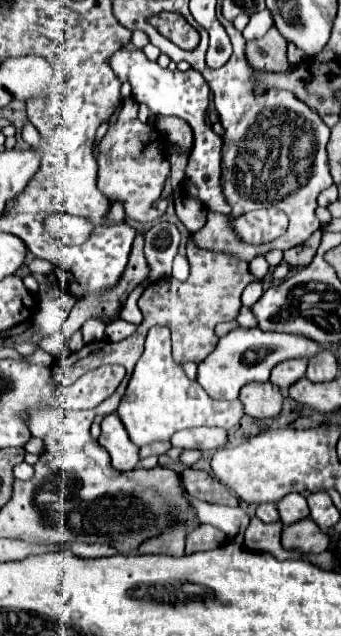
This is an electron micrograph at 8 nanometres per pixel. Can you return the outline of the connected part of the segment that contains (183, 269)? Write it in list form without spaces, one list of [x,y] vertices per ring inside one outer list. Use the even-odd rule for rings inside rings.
[[[175,256],[175,262],[173,262],[173,278],[177,280],[185,280],[189,276],[189,262],[185,256]]]

